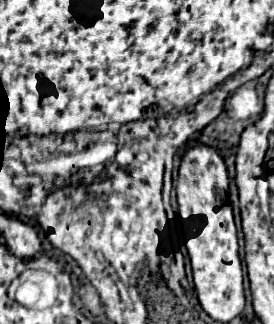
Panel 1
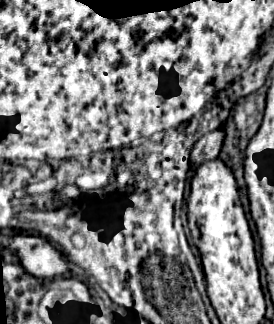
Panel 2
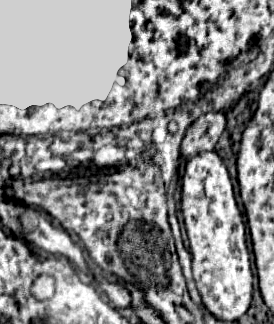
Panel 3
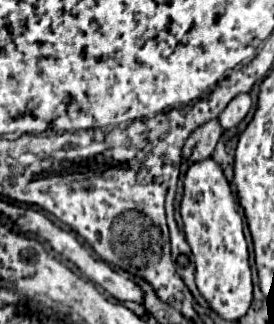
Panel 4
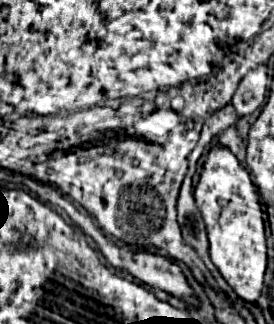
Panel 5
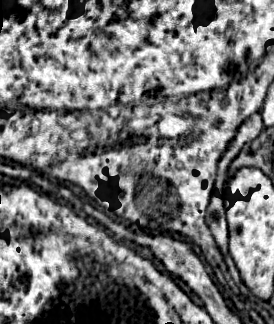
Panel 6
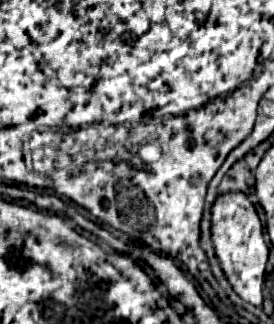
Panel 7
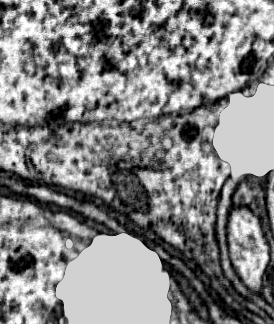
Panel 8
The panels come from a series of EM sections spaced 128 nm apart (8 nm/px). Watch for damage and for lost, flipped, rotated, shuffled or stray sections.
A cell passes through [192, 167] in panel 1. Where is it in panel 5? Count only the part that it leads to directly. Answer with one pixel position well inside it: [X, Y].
[225, 193]

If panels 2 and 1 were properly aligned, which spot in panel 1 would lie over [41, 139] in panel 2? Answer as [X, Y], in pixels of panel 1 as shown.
[38, 117]

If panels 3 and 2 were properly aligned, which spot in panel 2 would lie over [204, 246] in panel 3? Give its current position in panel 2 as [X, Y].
[220, 262]

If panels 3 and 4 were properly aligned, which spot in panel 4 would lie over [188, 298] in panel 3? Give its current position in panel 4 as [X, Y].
[181, 298]

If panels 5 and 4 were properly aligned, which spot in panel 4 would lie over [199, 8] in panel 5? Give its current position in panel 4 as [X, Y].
[191, 35]

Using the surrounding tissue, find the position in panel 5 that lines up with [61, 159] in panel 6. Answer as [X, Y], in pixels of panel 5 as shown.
[49, 158]

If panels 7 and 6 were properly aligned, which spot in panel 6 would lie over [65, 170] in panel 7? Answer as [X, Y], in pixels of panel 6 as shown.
[84, 153]

